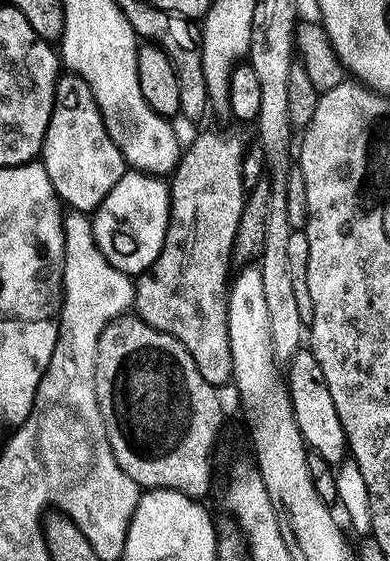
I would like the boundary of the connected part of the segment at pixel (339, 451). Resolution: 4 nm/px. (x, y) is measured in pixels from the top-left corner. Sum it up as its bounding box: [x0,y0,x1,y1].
[284,347,348,467]

